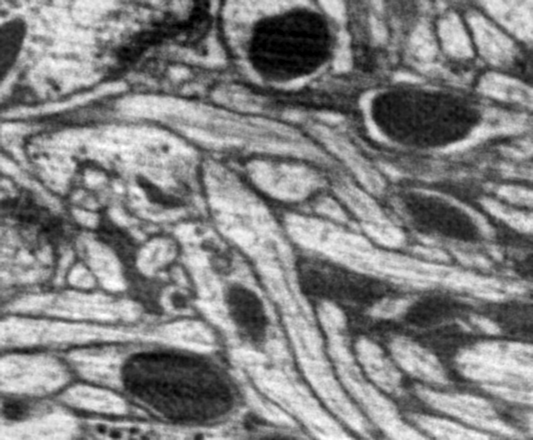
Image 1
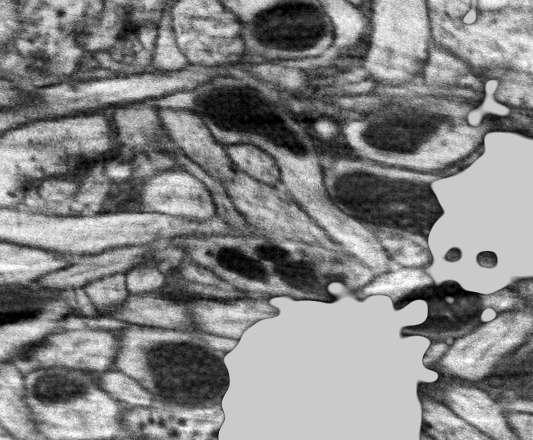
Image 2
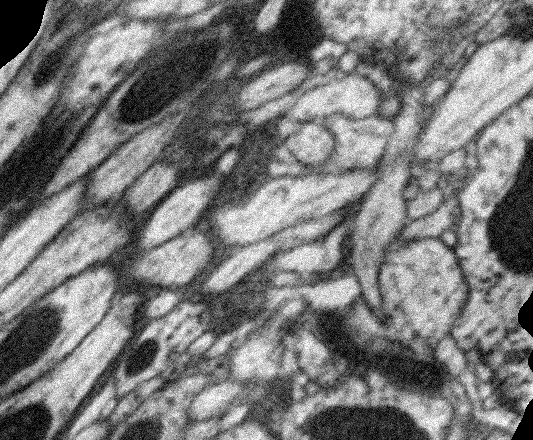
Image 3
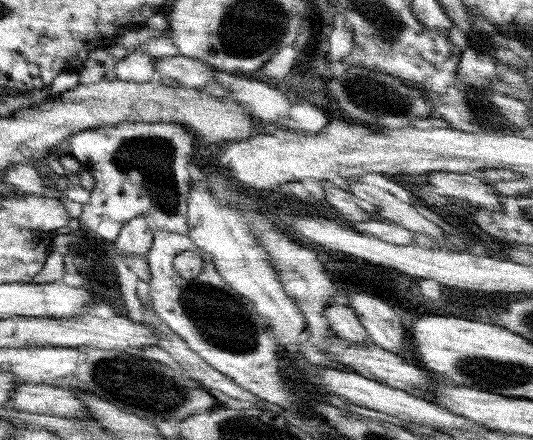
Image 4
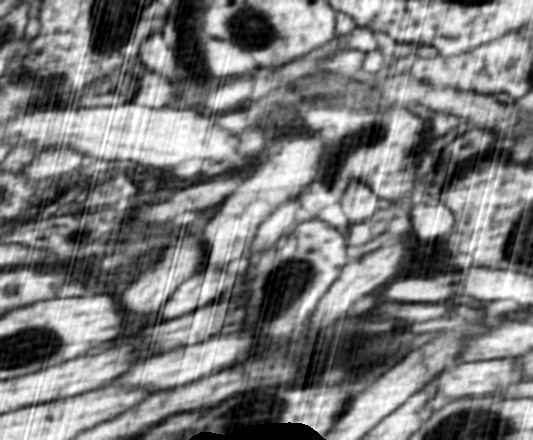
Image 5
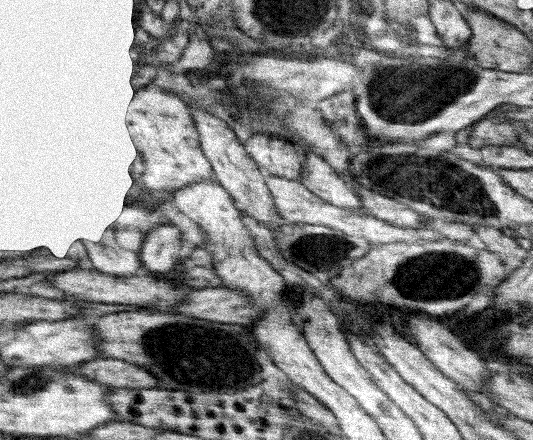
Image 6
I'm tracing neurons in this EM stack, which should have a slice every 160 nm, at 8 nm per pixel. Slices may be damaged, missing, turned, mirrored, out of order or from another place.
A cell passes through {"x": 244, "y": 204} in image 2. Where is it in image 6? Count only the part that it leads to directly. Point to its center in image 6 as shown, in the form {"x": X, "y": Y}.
{"x": 294, "y": 203}

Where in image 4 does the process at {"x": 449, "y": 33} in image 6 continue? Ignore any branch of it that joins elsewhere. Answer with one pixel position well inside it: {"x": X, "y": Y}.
{"x": 430, "y": 13}

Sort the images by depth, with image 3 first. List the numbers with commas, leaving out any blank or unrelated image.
3, 5, 4, 1, 6, 2

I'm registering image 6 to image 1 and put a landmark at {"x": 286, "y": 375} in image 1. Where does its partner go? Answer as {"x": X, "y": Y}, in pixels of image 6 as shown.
{"x": 296, "y": 346}

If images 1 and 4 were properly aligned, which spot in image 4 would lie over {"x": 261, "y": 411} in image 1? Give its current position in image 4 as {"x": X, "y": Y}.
{"x": 238, "y": 404}

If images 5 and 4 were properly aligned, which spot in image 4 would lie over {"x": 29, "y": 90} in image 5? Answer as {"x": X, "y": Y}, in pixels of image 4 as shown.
{"x": 471, "y": 108}

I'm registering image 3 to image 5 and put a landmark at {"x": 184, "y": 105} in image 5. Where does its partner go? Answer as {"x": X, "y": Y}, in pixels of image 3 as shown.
{"x": 304, "y": 329}

